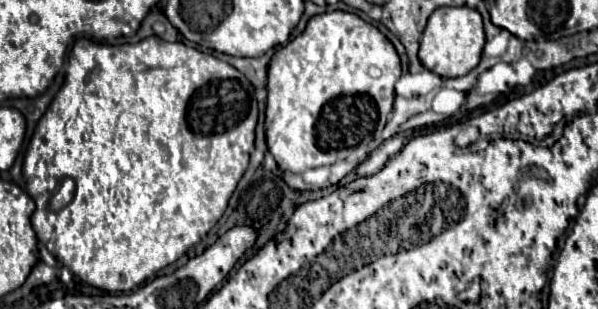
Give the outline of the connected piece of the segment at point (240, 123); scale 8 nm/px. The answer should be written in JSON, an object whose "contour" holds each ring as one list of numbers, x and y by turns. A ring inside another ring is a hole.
{"contour":[[148,36,136,44,118,44,118,46,98,44,88,38,76,40,68,56,68,70,66,70,64,84,60,92,56,94,56,98,52,100,52,104,48,106,48,110,44,112,44,116,40,118,40,122,36,124,36,130,26,148,24,166,22,166,28,194,36,202,36,212,32,214,32,226,38,240,50,250,50,254,54,254,54,258,62,266,66,266,72,274,76,274,90,286,96,286,108,292,128,292,136,288,138,284,154,276,164,266,176,262,190,246,200,242,222,218,228,206,230,194,236,190,242,174,246,172,248,158,254,152,256,124,258,124,258,104,254,104,254,86,240,70,236,70,224,60,214,58,212,54,200,52,182,42,166,42,158,36],[222,80,228,80,228,92,224,92,224,88,220,92],[66,178,72,178,76,184,74,198,68,206,52,214,48,212,48,200]]}

